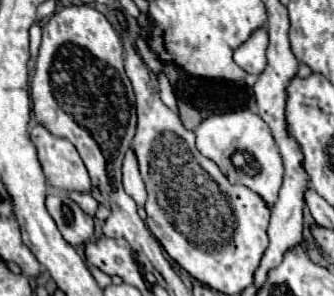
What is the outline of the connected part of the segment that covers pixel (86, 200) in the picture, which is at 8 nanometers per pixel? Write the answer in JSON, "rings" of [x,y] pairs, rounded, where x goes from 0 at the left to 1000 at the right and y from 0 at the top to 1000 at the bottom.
{"rings":[[[213,652],[207,669],[234,686],[251,720],[263,720],[269,733],[281,733],[281,720],[287,720],[287,706],[293,706],[293,686],[287,686],[287,672],[281,672],[269,652]]]}

